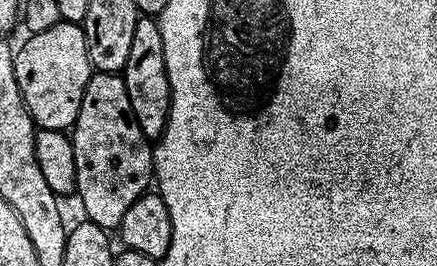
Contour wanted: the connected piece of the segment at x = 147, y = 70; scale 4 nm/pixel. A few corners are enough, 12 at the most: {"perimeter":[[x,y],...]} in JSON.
{"perimeter":[[160,24],[134,25],[123,69],[142,133],[164,134],[170,81]]}

